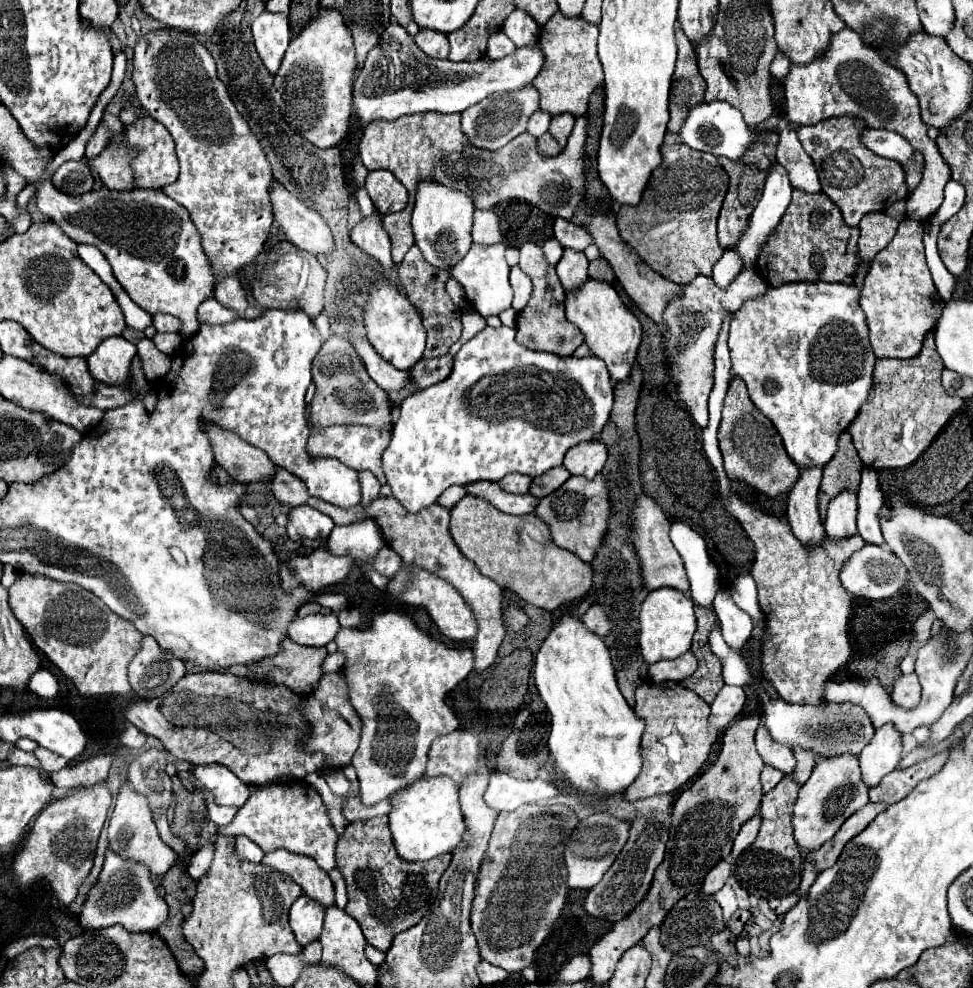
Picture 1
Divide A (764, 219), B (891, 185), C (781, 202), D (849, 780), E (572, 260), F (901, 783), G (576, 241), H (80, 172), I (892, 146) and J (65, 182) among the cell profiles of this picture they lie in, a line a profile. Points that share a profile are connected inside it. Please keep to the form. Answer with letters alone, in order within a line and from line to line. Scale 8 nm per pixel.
A C
B
D
E
F
G
H J
I

